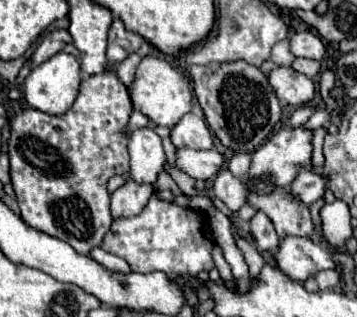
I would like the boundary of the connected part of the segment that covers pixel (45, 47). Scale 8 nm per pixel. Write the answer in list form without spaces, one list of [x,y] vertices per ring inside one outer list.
[[[56,29],[56,31],[50,31],[42,37],[42,41],[38,43],[34,55],[30,57],[30,63],[32,65],[40,65],[44,61],[48,61],[52,55],[60,53],[68,43],[72,43],[72,37],[66,29]]]

